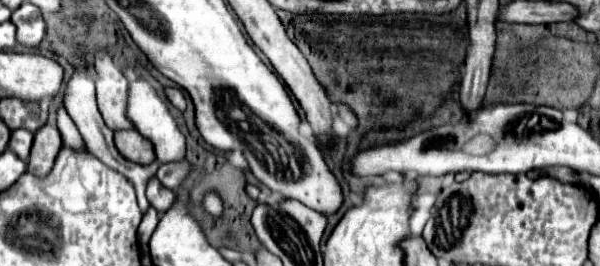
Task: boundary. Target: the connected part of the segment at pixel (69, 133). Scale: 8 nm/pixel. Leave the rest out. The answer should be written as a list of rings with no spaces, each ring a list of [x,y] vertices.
[[[59,103],[59,107],[57,107],[57,127],[59,127],[61,137],[63,137],[63,141],[65,141],[67,145],[73,145],[73,147],[83,145],[83,139],[81,139],[81,135],[79,135],[79,131],[77,131],[75,123],[71,121],[71,117],[67,115],[67,111],[65,111],[65,107],[63,107],[61,103]]]

